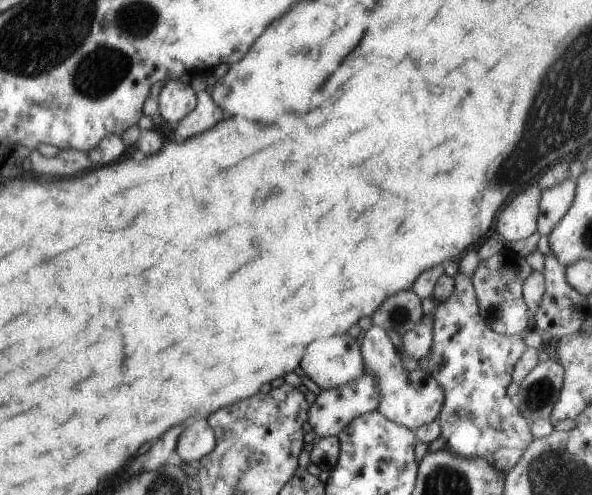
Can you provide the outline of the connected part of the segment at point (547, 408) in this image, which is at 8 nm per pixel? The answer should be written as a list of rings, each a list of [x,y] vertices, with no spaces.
[[[549,359],[537,363],[518,383],[519,390],[512,401],[530,425],[541,418],[550,418],[559,400],[563,381],[563,365]]]

